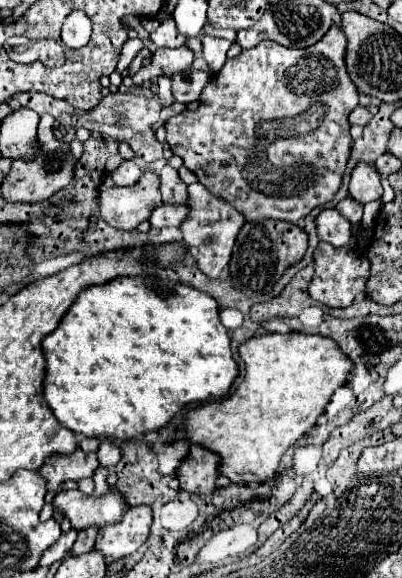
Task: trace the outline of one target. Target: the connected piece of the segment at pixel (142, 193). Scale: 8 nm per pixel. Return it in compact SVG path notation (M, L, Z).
M144 173L132 187L110 187L100 191L102 219L110 227L122 231L136 229L160 203L158 177L154 173Z

